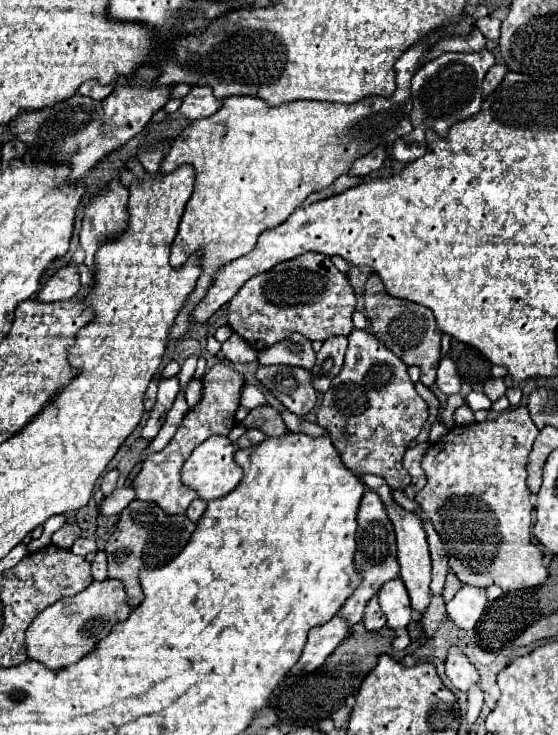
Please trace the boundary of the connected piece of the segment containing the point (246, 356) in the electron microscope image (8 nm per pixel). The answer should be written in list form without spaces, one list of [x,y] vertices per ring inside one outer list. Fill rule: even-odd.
[[[234,333],[228,340],[222,343],[224,358],[232,364],[248,364],[256,360],[256,350],[250,348],[250,345],[242,337]]]

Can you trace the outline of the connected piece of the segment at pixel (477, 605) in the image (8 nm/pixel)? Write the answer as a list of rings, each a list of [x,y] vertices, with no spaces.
[[[462,586],[456,596],[446,602],[446,610],[448,610],[448,618],[464,630],[474,629],[474,624],[478,622],[478,618],[482,616],[484,608],[486,608],[486,594],[484,588],[474,588],[474,586]]]

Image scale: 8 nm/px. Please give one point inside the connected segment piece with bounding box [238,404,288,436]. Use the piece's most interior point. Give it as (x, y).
(265, 418)

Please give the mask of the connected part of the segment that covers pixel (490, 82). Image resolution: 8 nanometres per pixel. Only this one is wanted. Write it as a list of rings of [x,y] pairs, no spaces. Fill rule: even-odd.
[[[496,64],[488,70],[486,78],[484,78],[484,84],[482,84],[482,90],[484,90],[484,96],[490,96],[490,92],[498,86],[498,82],[502,82],[502,78],[506,76],[508,68],[502,66],[502,64]]]

